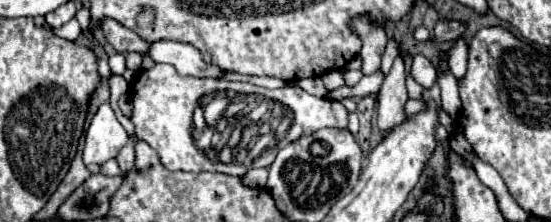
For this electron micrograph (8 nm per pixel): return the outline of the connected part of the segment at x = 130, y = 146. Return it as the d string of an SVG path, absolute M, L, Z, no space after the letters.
M129 139L127 145L121 149L121 153L117 155L117 161L119 161L119 167L123 173L129 173L133 169L133 161L135 161L135 141L137 139Z

